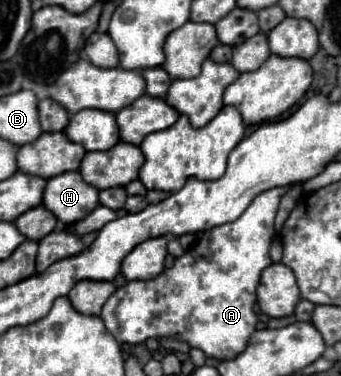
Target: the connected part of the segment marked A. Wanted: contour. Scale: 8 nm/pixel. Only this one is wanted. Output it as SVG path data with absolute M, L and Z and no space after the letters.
M290 186L270 188L254 198L254 202L246 208L246 212L230 224L216 226L200 236L200 240L186 250L184 256L176 258L172 268L166 268L160 276L146 282L128 282L126 286L118 288L110 300L104 304L100 318L104 320L106 328L118 342L140 344L148 338L160 336L174 336L186 340L190 346L200 348L208 358L228 360L238 356L246 344L250 334L256 330L258 316L254 312L256 304L256 286L260 274L266 266L272 264L268 250L274 232L274 216L280 204L282 194L286 194Z

